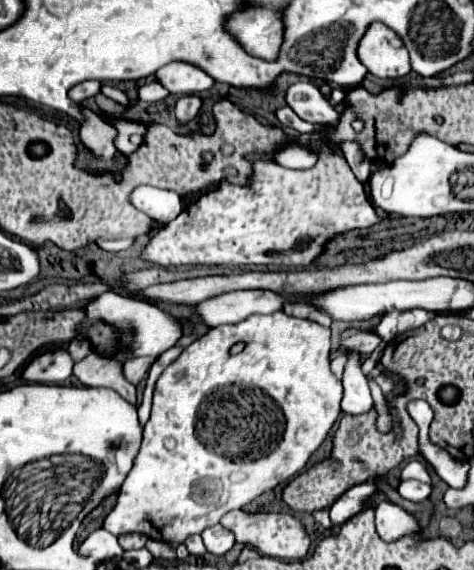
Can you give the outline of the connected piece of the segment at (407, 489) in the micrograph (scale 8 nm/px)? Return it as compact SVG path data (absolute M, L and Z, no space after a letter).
M406 479L406 481L400 481L398 485L398 493L408 499L408 501L424 501L426 497L429 497L432 493L432 486L416 479Z

